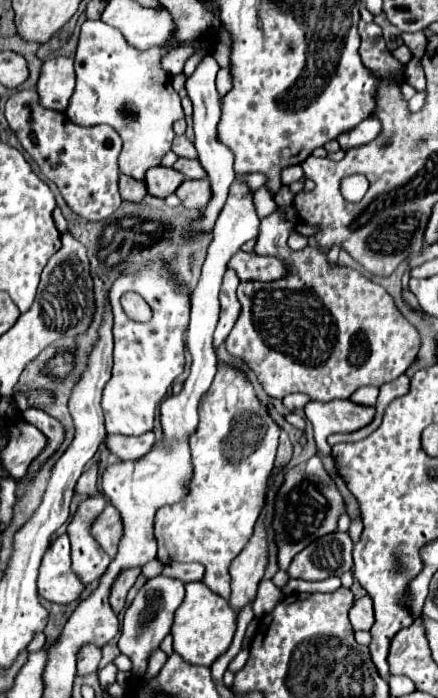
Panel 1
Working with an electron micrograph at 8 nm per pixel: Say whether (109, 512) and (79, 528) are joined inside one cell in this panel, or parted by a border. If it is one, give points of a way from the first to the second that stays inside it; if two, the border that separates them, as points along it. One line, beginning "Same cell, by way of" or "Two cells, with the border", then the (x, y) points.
Two cells, with the border (108, 503), (105, 509), (94, 519), (90, 533), (97, 541), (97, 544), (112, 559)

